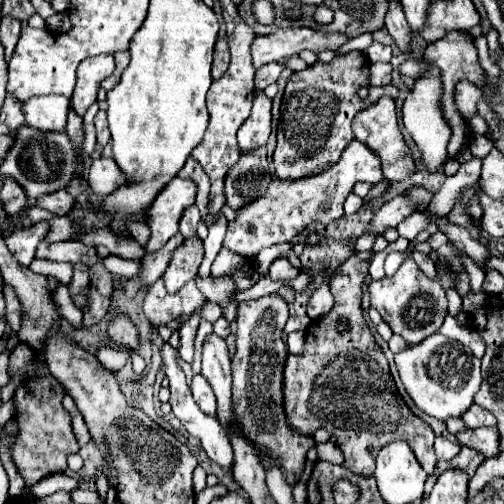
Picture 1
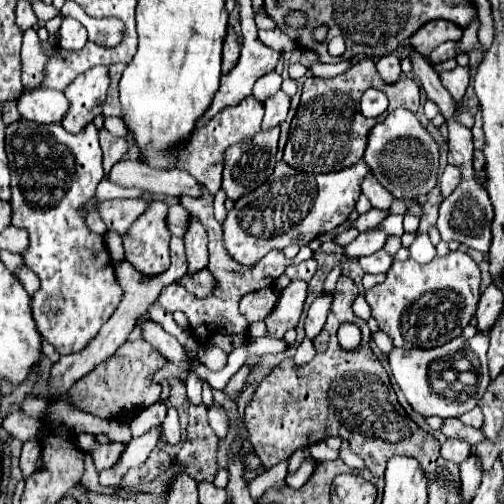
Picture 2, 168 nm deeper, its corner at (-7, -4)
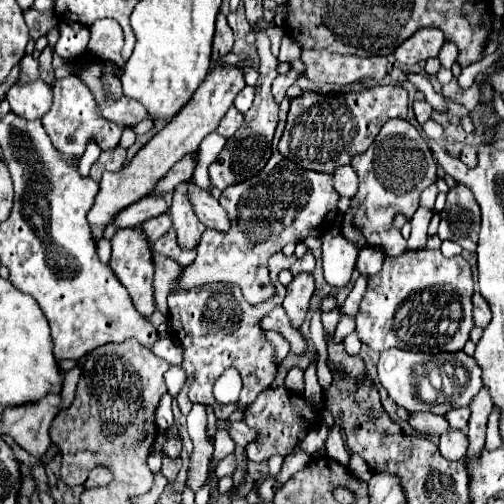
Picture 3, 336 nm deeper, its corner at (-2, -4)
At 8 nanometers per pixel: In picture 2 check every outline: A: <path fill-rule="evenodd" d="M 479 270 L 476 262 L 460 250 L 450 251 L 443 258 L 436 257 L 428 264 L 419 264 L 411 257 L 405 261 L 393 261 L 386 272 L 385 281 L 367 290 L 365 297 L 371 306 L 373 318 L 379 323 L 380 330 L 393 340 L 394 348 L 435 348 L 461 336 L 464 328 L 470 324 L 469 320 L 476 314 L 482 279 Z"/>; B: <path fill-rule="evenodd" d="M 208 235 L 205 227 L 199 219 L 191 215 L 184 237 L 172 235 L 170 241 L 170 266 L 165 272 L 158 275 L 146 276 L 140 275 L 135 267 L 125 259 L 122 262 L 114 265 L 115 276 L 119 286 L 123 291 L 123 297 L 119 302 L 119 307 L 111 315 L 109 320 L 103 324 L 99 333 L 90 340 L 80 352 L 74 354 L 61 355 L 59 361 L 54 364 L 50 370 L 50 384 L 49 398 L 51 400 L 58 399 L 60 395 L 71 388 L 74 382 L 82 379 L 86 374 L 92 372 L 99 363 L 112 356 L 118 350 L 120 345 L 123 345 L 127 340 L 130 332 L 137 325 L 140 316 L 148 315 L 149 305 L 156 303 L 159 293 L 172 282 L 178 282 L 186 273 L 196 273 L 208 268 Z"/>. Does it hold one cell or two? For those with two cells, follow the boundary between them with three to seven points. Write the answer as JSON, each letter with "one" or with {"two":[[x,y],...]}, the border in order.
{"A":"one","B":{"two":[[183,237],[183,248],[188,272]]}}

